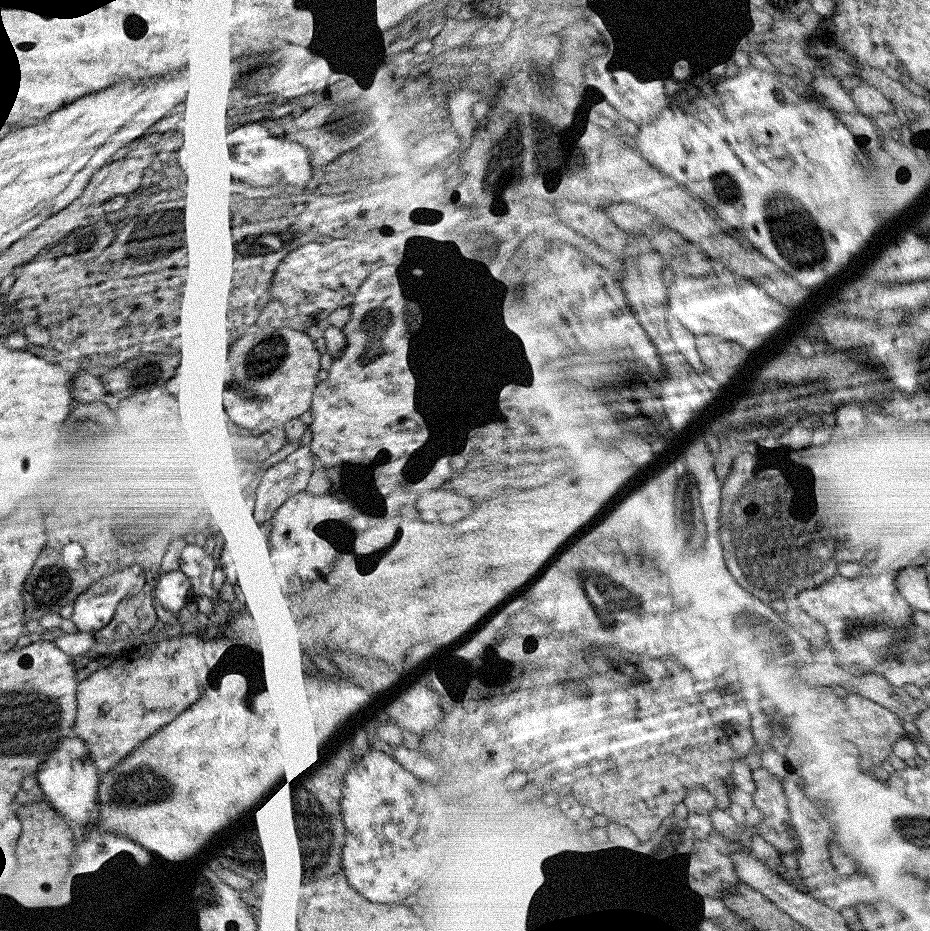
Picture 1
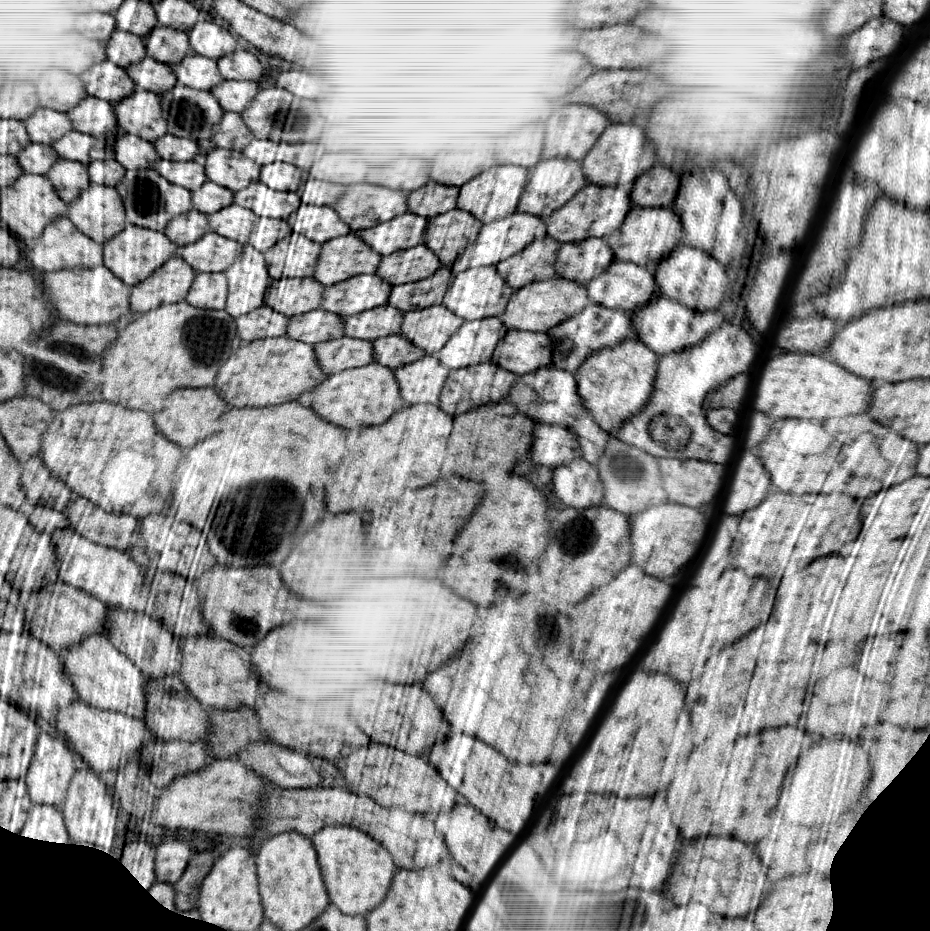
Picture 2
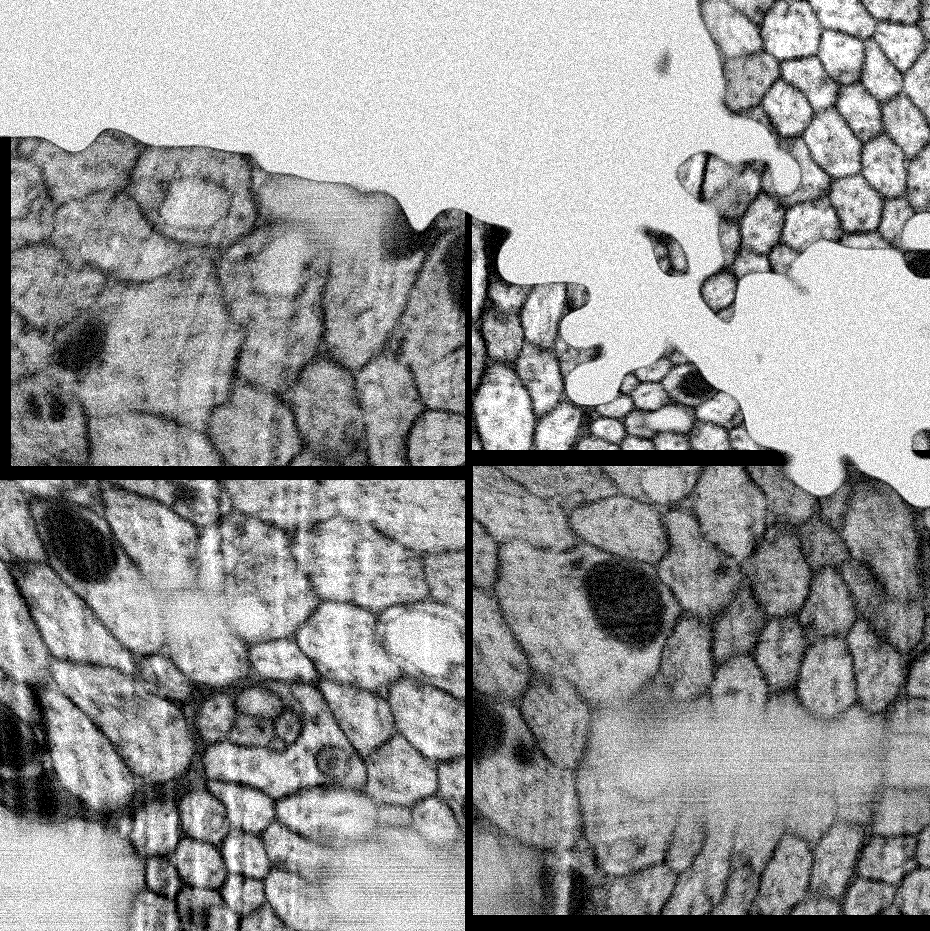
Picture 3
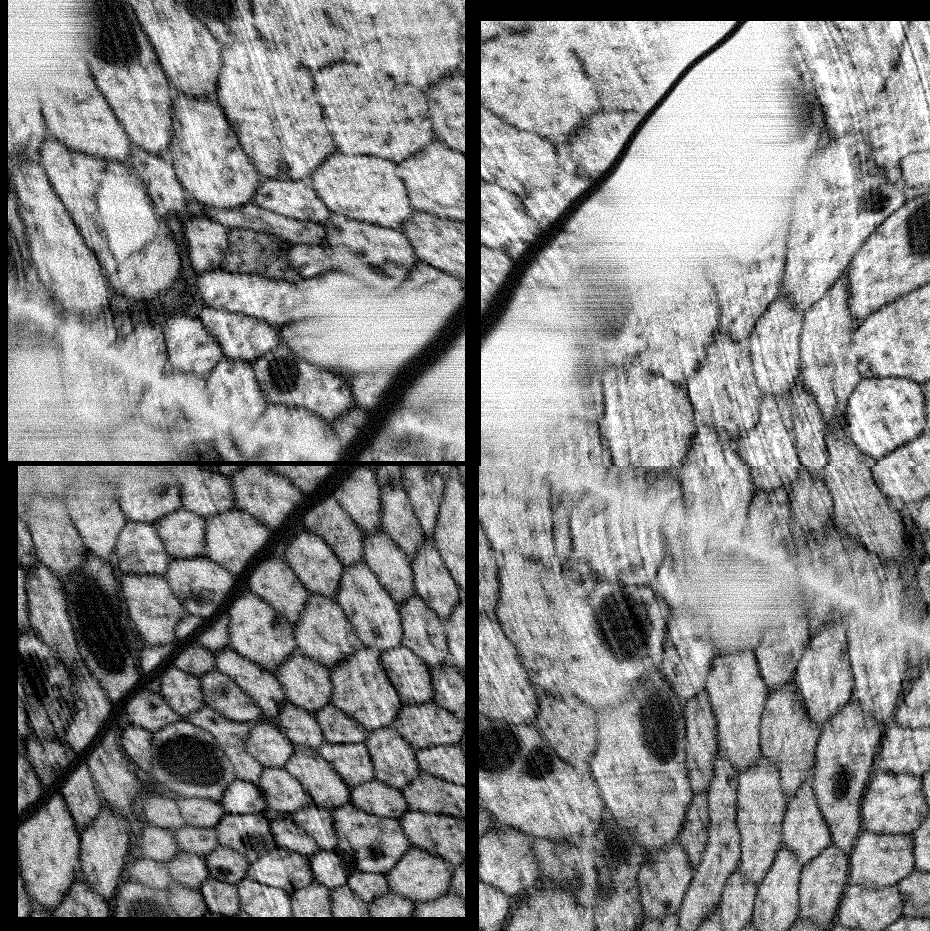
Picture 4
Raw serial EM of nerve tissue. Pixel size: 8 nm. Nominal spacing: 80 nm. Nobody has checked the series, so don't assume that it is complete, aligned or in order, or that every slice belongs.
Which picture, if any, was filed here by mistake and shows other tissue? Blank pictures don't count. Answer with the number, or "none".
1

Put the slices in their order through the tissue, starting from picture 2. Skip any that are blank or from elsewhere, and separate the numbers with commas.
2, 3, 4

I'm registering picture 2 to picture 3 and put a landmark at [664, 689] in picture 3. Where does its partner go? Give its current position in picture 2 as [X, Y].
[175, 521]

